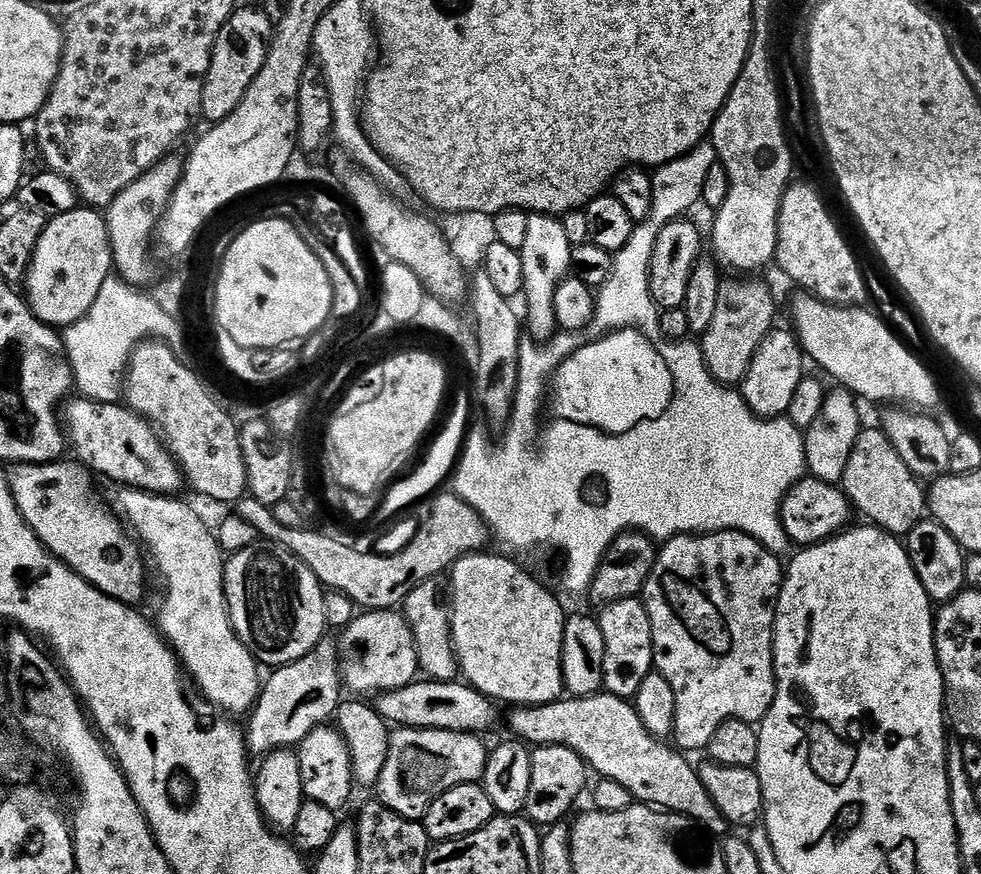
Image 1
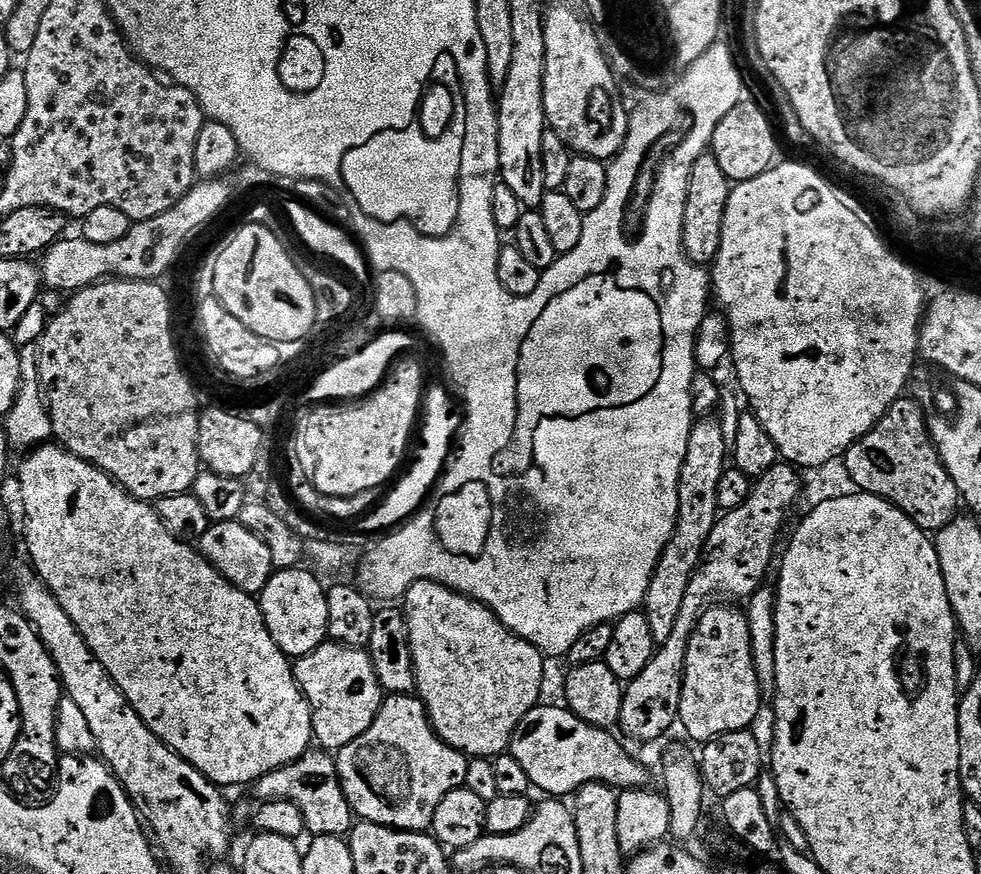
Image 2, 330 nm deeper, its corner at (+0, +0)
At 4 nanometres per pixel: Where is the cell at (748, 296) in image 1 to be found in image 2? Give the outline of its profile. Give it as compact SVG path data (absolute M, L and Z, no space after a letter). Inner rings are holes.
M700 418L693 423L692 433L688 435L688 452L684 455L680 471L678 490L678 514L676 529L670 542L664 547L656 572L644 595L643 611L650 622L657 645L666 642L678 622L678 610L682 610L682 598L690 586L692 576L700 567L708 547L708 539L714 530L720 507L718 506L718 482L722 482L724 469L730 464L730 440L724 437L724 428L716 418Z

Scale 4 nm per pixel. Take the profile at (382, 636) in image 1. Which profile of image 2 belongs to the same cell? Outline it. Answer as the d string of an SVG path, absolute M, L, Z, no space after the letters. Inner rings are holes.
M325 642L310 654L299 657L294 671L312 711L312 735L319 747L339 750L370 730L386 693L372 665L371 655L365 649Z

